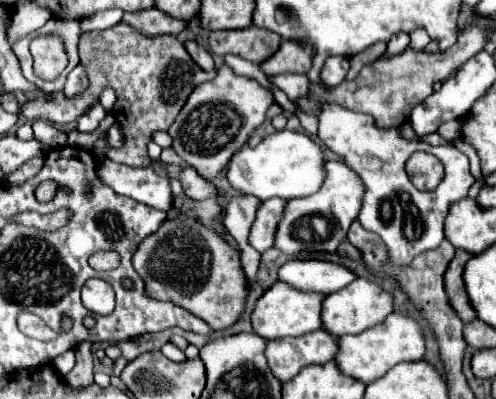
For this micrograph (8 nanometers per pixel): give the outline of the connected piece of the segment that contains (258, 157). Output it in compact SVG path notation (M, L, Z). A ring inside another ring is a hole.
M284 129L276 131L274 135L268 135L256 147L244 145L240 151L236 151L228 163L226 177L228 183L242 195L254 195L262 201L270 197L296 199L312 195L322 187L322 165L324 157L310 137Z

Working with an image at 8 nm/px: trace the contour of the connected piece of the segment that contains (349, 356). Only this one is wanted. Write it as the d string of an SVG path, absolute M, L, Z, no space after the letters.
M390 313L382 323L376 327L358 333L358 335L344 335L338 339L338 353L334 357L336 367L352 379L358 379L362 383L370 383L378 377L382 377L390 367L402 363L402 361L420 361L424 355L424 337L420 325L402 313Z

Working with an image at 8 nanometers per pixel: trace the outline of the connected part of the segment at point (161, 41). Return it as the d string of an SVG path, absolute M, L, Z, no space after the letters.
M118 23L106 31L82 33L82 39L78 41L78 55L80 65L86 67L90 87L78 95L78 99L66 99L62 91L48 97L40 95L36 99L30 99L22 105L22 115L28 121L46 119L58 124L71 123L77 120L75 114L83 114L93 102L99 101L102 89L110 87L116 91L114 113L120 114L115 117L126 136L126 145L122 149L108 151L106 157L130 167L150 165L146 143L152 139L152 131L166 131L186 103L192 89L204 81L214 79L216 75L216 71L202 71L174 35L144 37L126 23Z

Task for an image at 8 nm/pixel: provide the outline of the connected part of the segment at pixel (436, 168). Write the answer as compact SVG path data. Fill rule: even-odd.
M420 151L408 159L406 173L418 189L432 191L443 179L444 168L434 155Z

